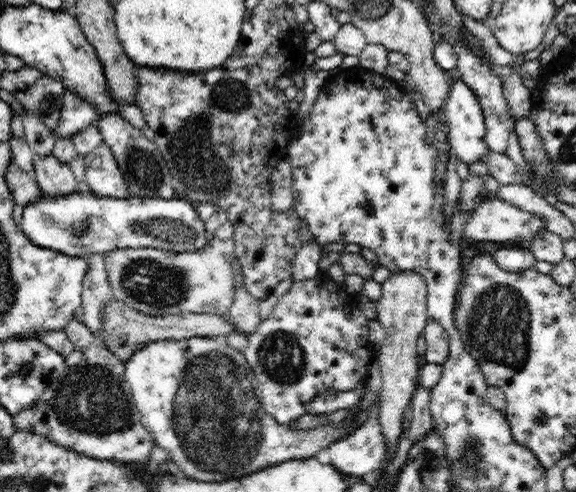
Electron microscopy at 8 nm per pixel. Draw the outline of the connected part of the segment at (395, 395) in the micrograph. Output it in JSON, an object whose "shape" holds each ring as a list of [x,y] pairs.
{"shape":[[[397,272],[391,273],[390,277],[382,282],[381,284],[381,296],[376,300],[376,307],[378,310],[377,321],[383,325],[385,329],[385,340],[382,342],[380,347],[376,350],[379,353],[379,365],[382,373],[382,390],[380,404],[377,412],[377,416],[380,419],[381,427],[383,428],[383,433],[385,436],[385,441],[387,441],[387,454],[385,454],[385,459],[389,460],[395,452],[398,450],[398,444],[400,442],[401,436],[401,422],[404,416],[405,408],[410,405],[413,394],[419,384],[419,374],[420,370],[417,367],[417,352],[416,346],[419,336],[421,336],[424,326],[426,325],[427,319],[430,317],[427,307],[428,288],[425,281],[419,276],[418,272]]]}

